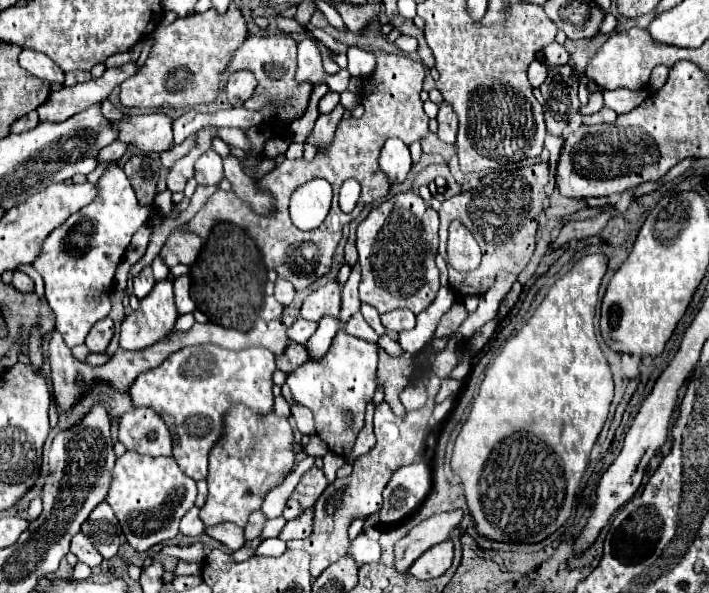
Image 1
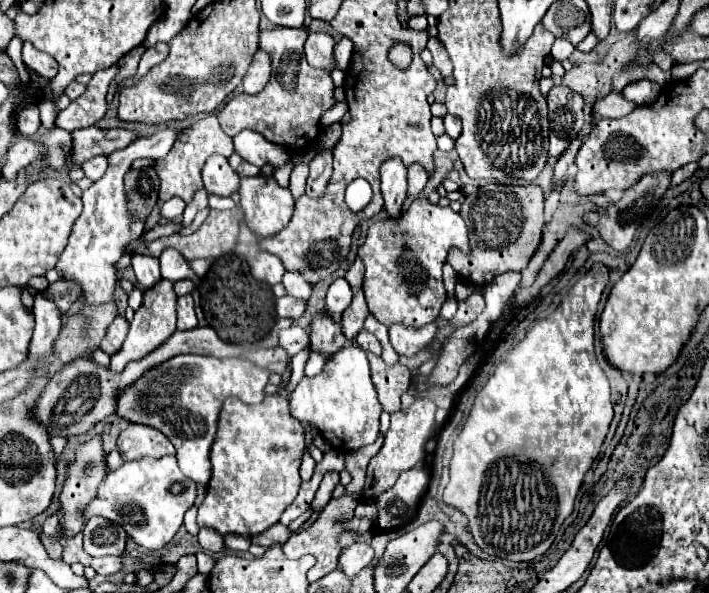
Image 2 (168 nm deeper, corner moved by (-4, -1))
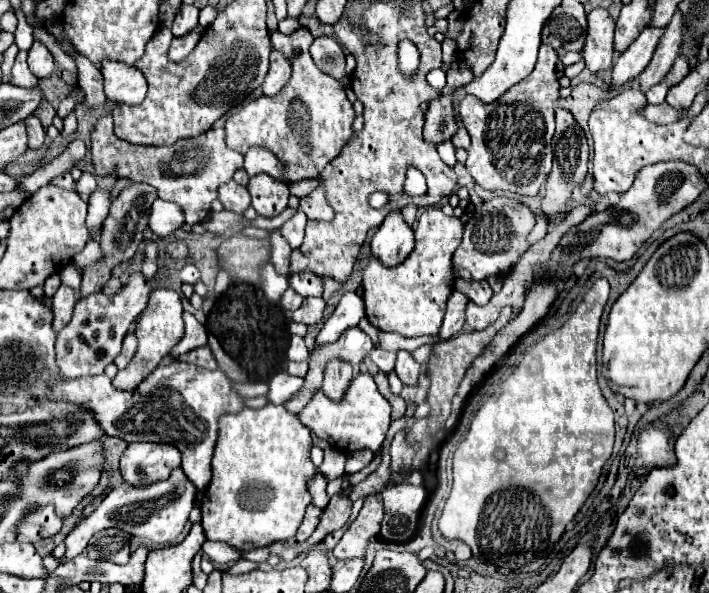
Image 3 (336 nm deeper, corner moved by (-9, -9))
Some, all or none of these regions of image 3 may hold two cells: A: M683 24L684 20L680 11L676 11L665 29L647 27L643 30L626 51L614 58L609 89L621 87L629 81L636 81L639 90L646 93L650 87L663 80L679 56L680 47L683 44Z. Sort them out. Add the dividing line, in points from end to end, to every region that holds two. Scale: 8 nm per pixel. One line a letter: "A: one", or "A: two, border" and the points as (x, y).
A: two, border (665, 29), (659, 37), (649, 62), (636, 77), (636, 80)

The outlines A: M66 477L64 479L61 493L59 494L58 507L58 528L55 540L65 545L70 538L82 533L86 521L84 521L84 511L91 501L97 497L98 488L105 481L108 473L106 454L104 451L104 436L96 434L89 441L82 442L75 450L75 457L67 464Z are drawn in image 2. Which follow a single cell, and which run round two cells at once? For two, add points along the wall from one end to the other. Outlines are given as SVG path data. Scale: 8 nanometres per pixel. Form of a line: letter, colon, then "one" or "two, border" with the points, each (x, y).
A: one

